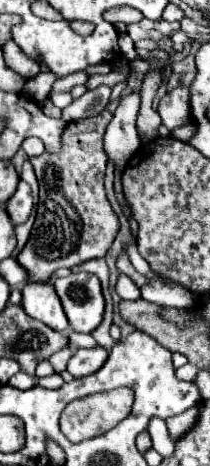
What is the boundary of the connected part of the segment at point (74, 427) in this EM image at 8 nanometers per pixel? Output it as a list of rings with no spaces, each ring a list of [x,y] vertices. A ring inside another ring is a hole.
[[[120,387],[120,389],[114,389],[114,391],[94,393],[94,395],[76,399],[76,401],[68,403],[66,409],[62,411],[60,429],[72,443],[80,443],[80,441],[98,437],[98,435],[110,431],[112,427],[116,427],[130,413],[132,403],[134,403],[134,393],[128,387]]]

